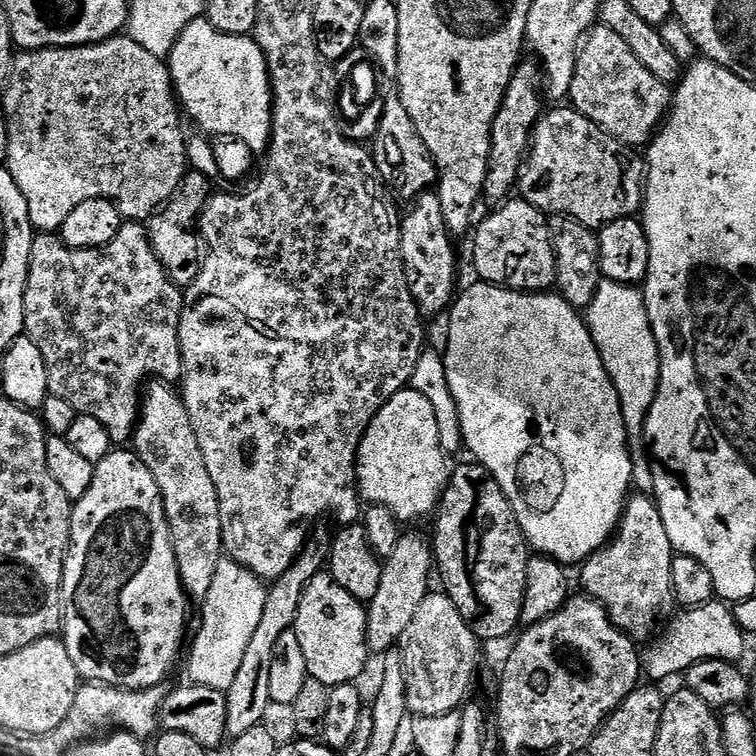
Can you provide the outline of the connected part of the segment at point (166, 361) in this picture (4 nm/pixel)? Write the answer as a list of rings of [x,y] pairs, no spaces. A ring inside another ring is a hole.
[[[125,222],[114,242],[101,248],[71,248],[56,234],[40,234],[32,241],[24,299],[25,333],[42,350],[49,370],[49,393],[66,398],[77,414],[98,418],[106,426],[113,445],[124,446],[133,439],[146,382],[153,378],[176,382],[183,377],[184,358],[180,349],[183,309],[181,285],[174,283],[156,257],[143,223]]]

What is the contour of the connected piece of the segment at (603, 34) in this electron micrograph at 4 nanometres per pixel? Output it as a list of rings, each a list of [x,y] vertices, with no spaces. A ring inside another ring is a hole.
[[[597,26],[583,41],[576,60],[574,82],[568,91],[571,107],[606,134],[629,146],[647,145],[664,123],[674,99],[669,85],[658,82],[614,30]]]

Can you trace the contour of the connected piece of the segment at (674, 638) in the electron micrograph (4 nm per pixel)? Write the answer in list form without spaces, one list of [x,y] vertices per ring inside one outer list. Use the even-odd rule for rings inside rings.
[[[713,602],[703,604],[697,608],[689,608],[681,611],[679,614],[673,615],[670,623],[665,627],[664,631],[647,645],[646,651],[642,656],[642,668],[646,673],[647,679],[652,682],[660,682],[656,680],[668,680],[671,676],[687,673],[688,669],[698,660],[730,660],[733,662],[743,661],[744,656],[744,640],[746,641],[746,633],[736,624],[736,619],[732,613],[732,608],[724,602]]]

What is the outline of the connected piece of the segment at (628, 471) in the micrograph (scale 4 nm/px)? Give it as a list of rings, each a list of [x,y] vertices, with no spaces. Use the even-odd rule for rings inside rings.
[[[476,282],[476,285],[474,285],[473,288],[468,288],[465,292],[463,289],[463,291],[457,295],[456,302],[452,305],[447,320],[448,349],[443,349],[442,355],[444,358],[444,365],[446,366],[446,382],[450,382],[450,392],[454,394],[454,402],[458,402],[458,416],[462,422],[464,448],[467,449],[467,451],[472,451],[471,459],[475,461],[475,463],[481,464],[486,470],[490,470],[490,474],[496,479],[498,486],[502,486],[506,498],[510,498],[510,502],[514,506],[514,514],[522,526],[524,536],[528,539],[529,549],[531,549],[533,553],[548,556],[550,559],[557,560],[559,564],[565,566],[571,566],[571,564],[576,564],[575,566],[583,565],[585,560],[588,560],[599,550],[599,548],[604,547],[604,545],[612,539],[616,529],[620,527],[620,518],[624,515],[624,505],[628,503],[628,497],[633,491],[632,484],[634,485],[634,477],[632,474],[632,449],[628,443],[628,431],[626,430],[624,419],[622,418],[622,406],[620,405],[620,399],[618,398],[618,390],[614,386],[610,374],[606,374],[606,366],[602,362],[600,351],[594,342],[591,332],[588,330],[587,323],[582,319],[581,313],[577,311],[577,309],[571,308],[571,306],[565,302],[563,296],[559,294],[513,292],[510,288],[501,288],[499,284],[486,284],[483,282]]]

